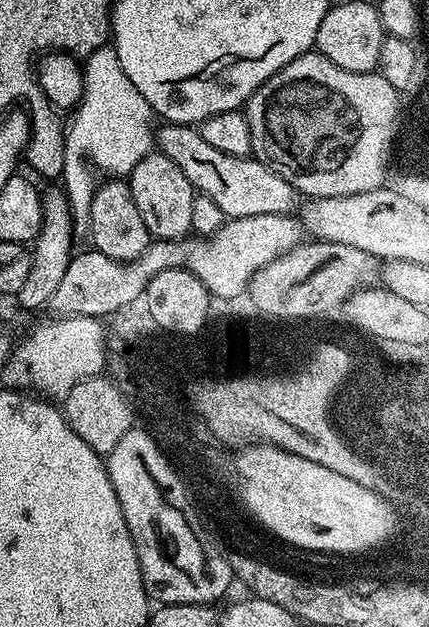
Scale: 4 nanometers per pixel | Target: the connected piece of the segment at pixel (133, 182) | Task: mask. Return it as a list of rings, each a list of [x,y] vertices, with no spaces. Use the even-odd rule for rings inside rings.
[[[159,153],[142,157],[142,161],[138,161],[138,165],[134,165],[126,182],[132,191],[134,205],[138,205],[138,213],[142,213],[142,221],[153,240],[179,239],[192,231],[190,205],[194,188],[186,177],[186,173],[182,173],[182,169],[178,169],[178,165],[174,165],[174,161],[170,161],[170,157]]]

